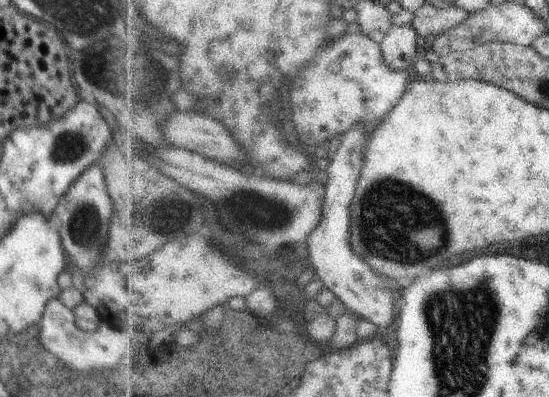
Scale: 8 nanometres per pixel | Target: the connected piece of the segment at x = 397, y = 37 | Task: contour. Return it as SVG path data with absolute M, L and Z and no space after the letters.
M414 22L393 25L382 45L384 58L392 70L411 70L414 73L422 50L421 36Z

